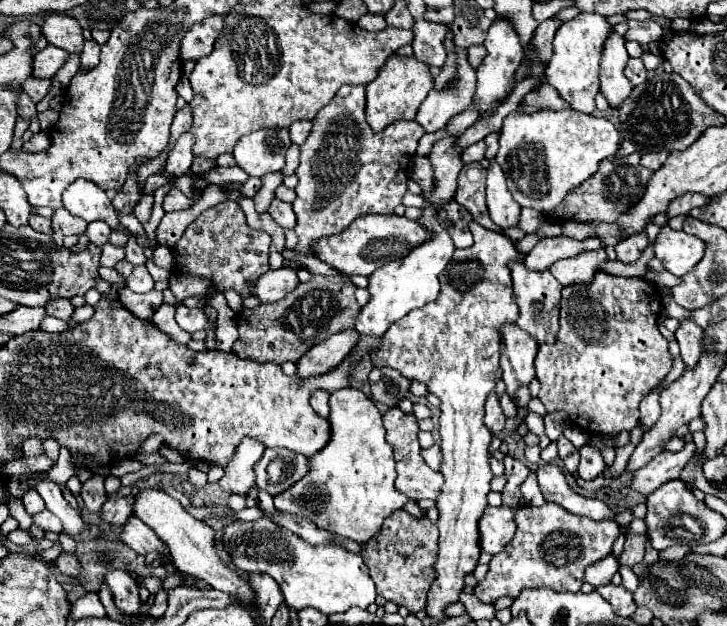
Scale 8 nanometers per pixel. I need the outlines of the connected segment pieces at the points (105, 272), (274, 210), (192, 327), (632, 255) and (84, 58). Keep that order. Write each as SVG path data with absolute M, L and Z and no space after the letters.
M100 266L99 276L111 285L123 285L124 278L114 268Z
M274 199L270 205L270 217L284 229L294 229L294 209L290 203L284 203L280 199Z
M180 305L178 311L176 311L176 323L188 333L194 333L198 329L208 327L208 321L206 321L202 309L190 309L190 307L184 307L184 305Z
M640 231L638 235L632 235L632 237L626 237L622 241L616 243L616 253L618 253L618 261L622 263L634 263L640 253L646 249L648 245L648 235L646 231Z
M88 39L88 41L84 43L82 55L80 55L82 69L88 69L88 67L98 65L98 55L100 55L100 45L98 45L94 39Z

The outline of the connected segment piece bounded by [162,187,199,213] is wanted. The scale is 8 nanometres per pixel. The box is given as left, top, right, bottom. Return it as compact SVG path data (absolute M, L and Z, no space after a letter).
M172 187L162 203L162 208L166 213L177 210L185 210L190 208L193 204L195 204L198 199L198 193L197 199L188 198L185 195L183 195L179 189Z

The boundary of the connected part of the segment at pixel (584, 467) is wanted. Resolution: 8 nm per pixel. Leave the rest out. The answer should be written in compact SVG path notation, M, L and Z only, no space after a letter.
M584 445L580 449L580 467L578 467L578 477L590 481L596 479L600 473L606 471L606 463L602 459L600 449L592 447L592 445Z

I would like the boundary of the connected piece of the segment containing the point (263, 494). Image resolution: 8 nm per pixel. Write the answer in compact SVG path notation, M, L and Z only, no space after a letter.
M254 484L259 492L259 503L261 508L263 508L268 514L273 515L275 508L273 506L273 496L271 496L266 490L260 489L256 484Z

